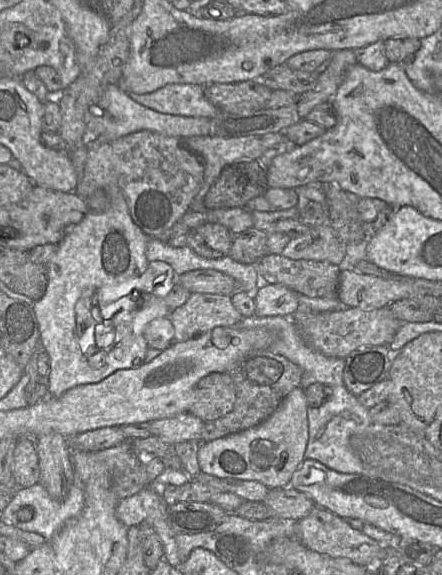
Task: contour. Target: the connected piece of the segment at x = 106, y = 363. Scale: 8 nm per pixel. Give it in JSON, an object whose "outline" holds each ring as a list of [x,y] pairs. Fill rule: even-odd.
{"outline":[[[109,183],[106,186],[106,194],[109,198],[110,205],[109,208],[103,213],[95,213],[93,211],[89,211],[81,222],[71,226],[64,238],[60,241],[58,250],[51,256],[51,258],[47,262],[47,270],[48,270],[48,284],[46,287],[46,291],[41,299],[35,302],[34,304],[34,312],[36,315],[36,319],[38,322],[38,328],[40,333],[40,346],[43,350],[45,350],[50,358],[50,374],[48,377],[48,397],[57,398],[60,397],[65,391],[76,387],[78,385],[83,384],[95,384],[106,377],[110,376],[117,370],[120,369],[134,369],[142,364],[144,364],[144,360],[146,357],[146,353],[148,350],[147,341],[150,342],[151,345],[160,348],[160,351],[165,350],[174,342],[175,329],[169,317],[161,317],[156,318],[146,324],[142,334],[134,334],[132,333],[132,326],[135,320],[136,312],[139,309],[138,304],[135,305],[133,299],[133,291],[137,290],[142,293],[149,293],[156,297],[164,298],[168,295],[168,293],[172,290],[173,286],[176,283],[176,275],[172,269],[172,267],[160,260],[148,261],[146,257],[146,246],[148,242],[149,236],[147,236],[132,220],[127,201],[123,194],[122,189],[118,186],[118,184]],[[92,354],[96,355],[98,358],[102,358],[102,367],[100,368],[92,368],[89,364],[88,357]]]}

